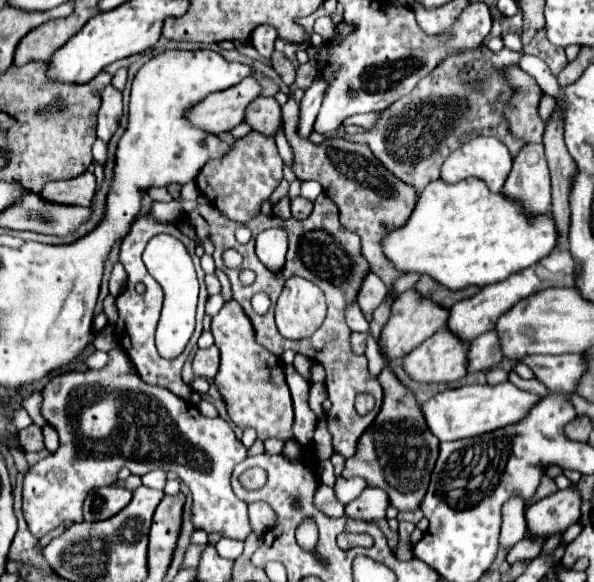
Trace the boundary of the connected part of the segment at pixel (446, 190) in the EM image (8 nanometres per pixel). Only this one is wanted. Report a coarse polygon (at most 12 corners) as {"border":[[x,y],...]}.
{"border":[[475,177],[431,181],[381,239],[399,273],[453,291],[547,257],[529,219]]}

